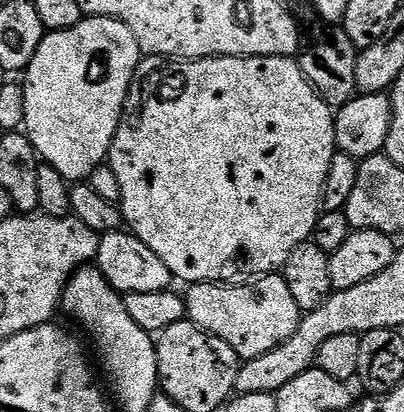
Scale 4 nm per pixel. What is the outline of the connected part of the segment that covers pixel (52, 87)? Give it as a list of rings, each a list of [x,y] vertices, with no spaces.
[[[85,16],[83,21],[66,31],[45,32],[34,59],[23,74],[24,79],[22,77],[25,93],[22,129],[36,148],[37,158],[43,164],[54,167],[54,171],[58,171],[58,175],[62,175],[69,183],[87,182],[97,167],[107,162],[141,60],[142,54],[134,31],[113,17]]]

